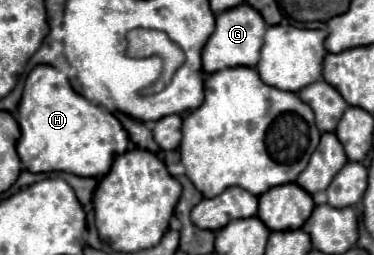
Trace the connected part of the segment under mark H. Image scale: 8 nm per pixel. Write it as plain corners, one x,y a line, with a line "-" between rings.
36,66
24,84
18,108
20,140
18,156
26,170
38,172
70,172
84,178
102,178
108,174
114,156
128,148
128,134
122,124
102,108
76,94
68,78
52,66

